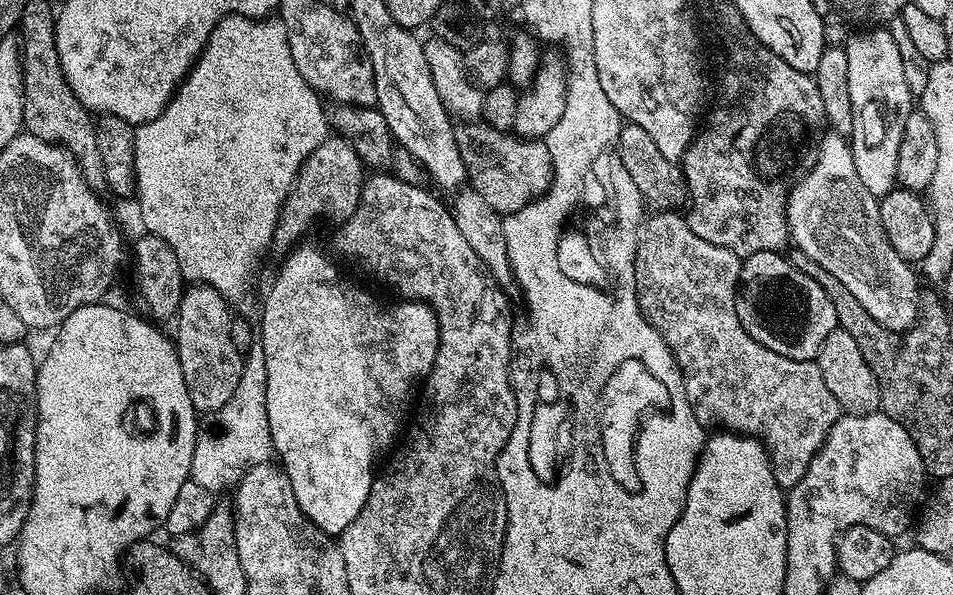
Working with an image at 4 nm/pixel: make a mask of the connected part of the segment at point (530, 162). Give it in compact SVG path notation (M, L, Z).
M460 122L454 127L454 142L458 142L458 154L464 163L471 191L482 194L496 212L507 214L522 210L522 206L544 195L552 185L552 159L544 140L523 140L512 132L494 130L494 126L483 122Z

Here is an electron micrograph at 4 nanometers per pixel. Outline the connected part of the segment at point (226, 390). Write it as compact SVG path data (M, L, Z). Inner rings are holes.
M194 284L185 287L184 297L180 303L180 311L174 317L176 332L174 331L174 343L178 362L182 370L182 378L186 382L186 390L190 394L190 402L193 409L200 414L211 414L216 412L230 400L234 394L234 389L238 386L238 378L242 378L244 369L245 353L234 346L232 337L232 321L234 319L233 309L230 307L228 300L218 294L206 284Z

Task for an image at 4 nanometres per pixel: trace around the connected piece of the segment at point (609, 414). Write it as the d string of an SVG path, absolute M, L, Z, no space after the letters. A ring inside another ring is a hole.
M627 360L626 362L622 362L616 366L616 370L610 374L610 378L606 381L603 381L602 384L602 403L599 405L598 408L598 421L600 420L600 444L598 440L598 448L604 451L604 460L603 463L606 465L606 472L609 472L612 475L611 483L618 488L624 488L626 490L640 490L640 475L638 474L638 456L636 457L636 444L638 448L638 437L641 435L640 432L640 419L647 417L649 414L657 411L663 410L668 407L668 391L666 390L666 386L662 381L660 381L657 376L654 374L650 374L650 370L648 366L644 364L641 360Z

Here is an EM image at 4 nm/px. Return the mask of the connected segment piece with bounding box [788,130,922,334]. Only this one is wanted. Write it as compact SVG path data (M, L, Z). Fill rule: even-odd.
M828 130L823 133L820 142L820 153L816 157L816 163L792 185L792 190L788 193L788 235L791 243L802 250L802 254L814 258L814 262L818 262L818 266L830 270L830 274L834 274L834 278L838 278L838 282L842 282L842 286L846 286L846 290L850 290L850 294L854 294L854 298L858 298L862 310L866 310L866 314L870 314L870 318L874 318L882 327L889 328L892 332L903 334L917 323L918 317L922 312L922 299L920 300L921 281L918 279L917 269L915 272L915 270L912 269L915 267L913 267L909 261L903 260L898 254L898 250L894 250L894 246L890 246L890 238L886 238L886 230L882 230L880 201L877 196L872 194L870 190L862 184L862 179L859 178L858 169L852 157L851 143L849 143L845 137L839 136L834 130Z

